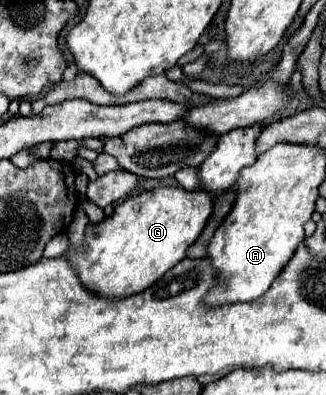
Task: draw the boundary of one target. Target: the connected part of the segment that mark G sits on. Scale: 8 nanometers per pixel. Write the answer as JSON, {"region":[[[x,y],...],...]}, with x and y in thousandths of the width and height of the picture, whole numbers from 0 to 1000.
{"region":[[[479,473],[466,484],[442,484],[429,494],[393,499],[368,514],[337,549],[307,565],[264,570],[264,638],[215,635],[209,661],[239,686],[252,722],[331,757],[380,757],[417,742],[436,742],[460,722],[472,722],[515,681],[528,681],[546,661],[571,651],[571,630],[601,610],[620,590],[638,549],[650,539],[650,499],[626,484],[571,484],[558,473]]]}

